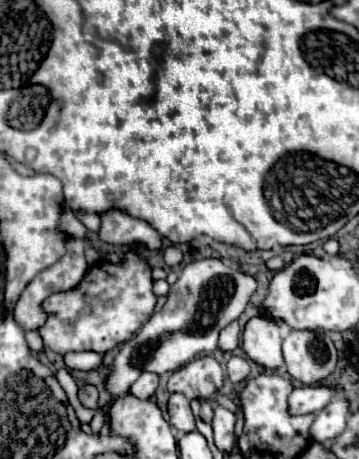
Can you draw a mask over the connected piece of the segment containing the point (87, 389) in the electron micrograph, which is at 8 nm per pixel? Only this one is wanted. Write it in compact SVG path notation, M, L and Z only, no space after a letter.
M81 386L79 388L79 402L85 406L85 408L97 408L97 388L95 386Z

